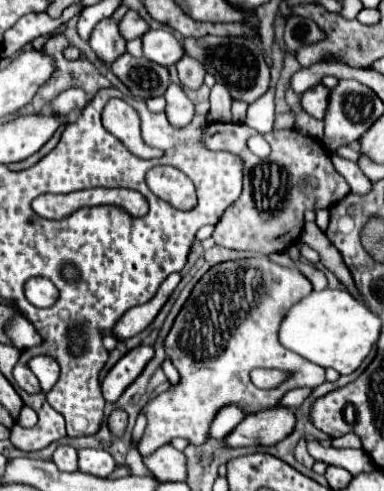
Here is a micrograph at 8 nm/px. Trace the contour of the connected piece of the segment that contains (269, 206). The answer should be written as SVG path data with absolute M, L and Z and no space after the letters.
M209 123L203 129L203 145L211 151L231 151L245 161L241 197L215 223L213 239L221 247L257 251L263 255L285 251L303 229L305 209L329 209L349 193L349 185L335 171L321 141L303 137L295 129L271 131L263 135L271 145L271 155L259 159L247 147L247 139L257 131L245 123Z

